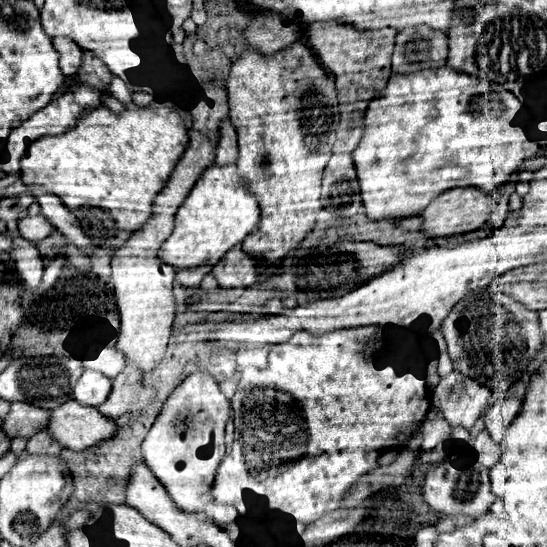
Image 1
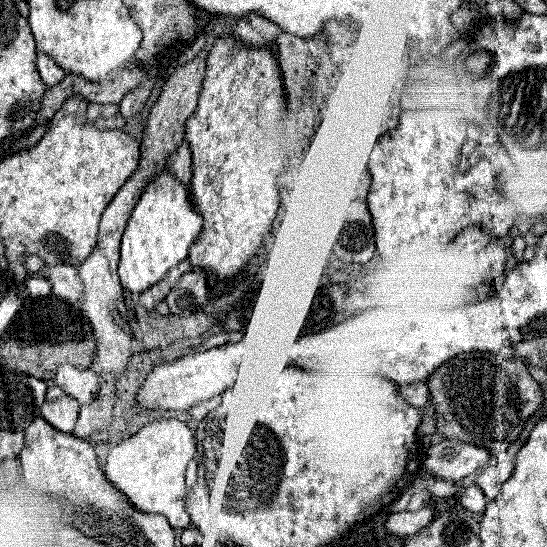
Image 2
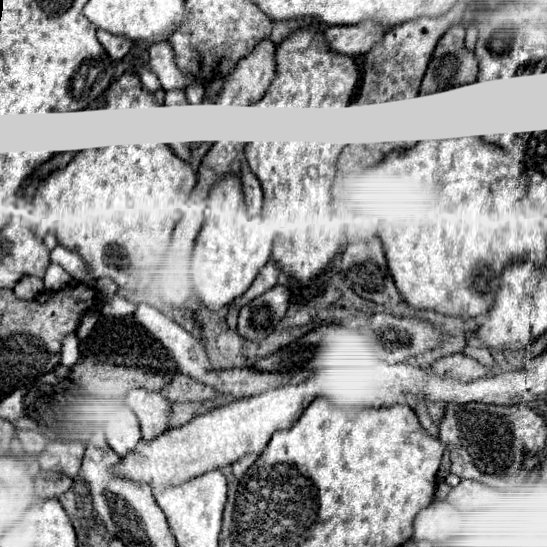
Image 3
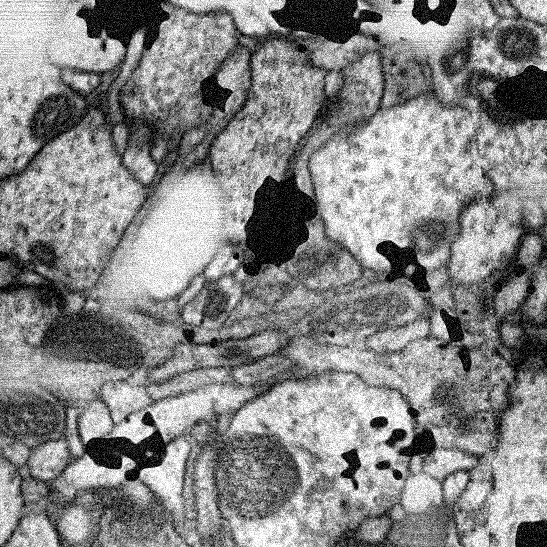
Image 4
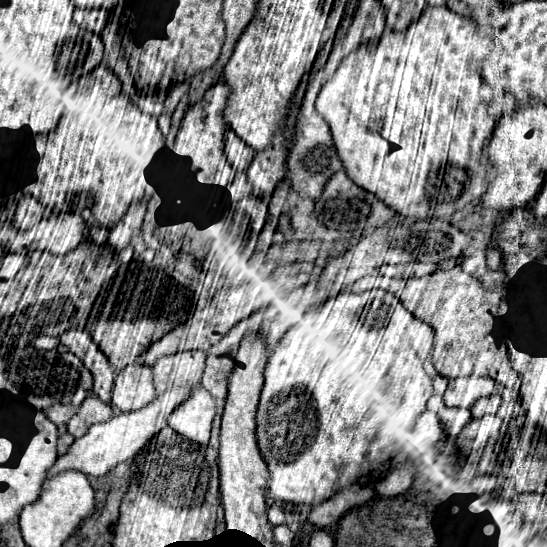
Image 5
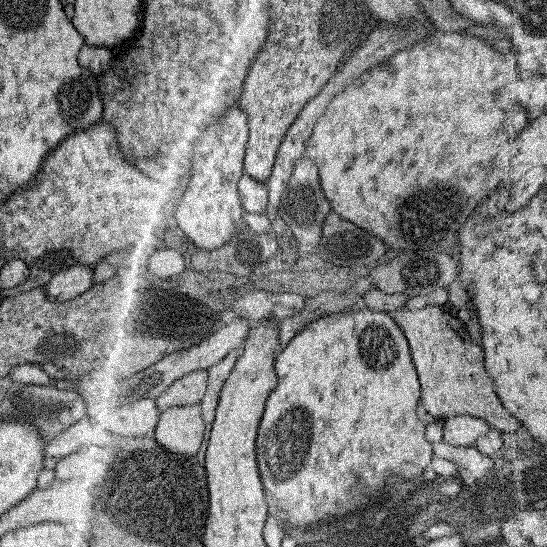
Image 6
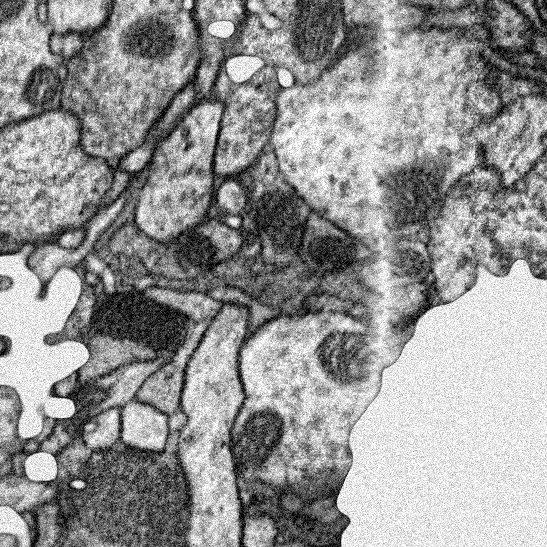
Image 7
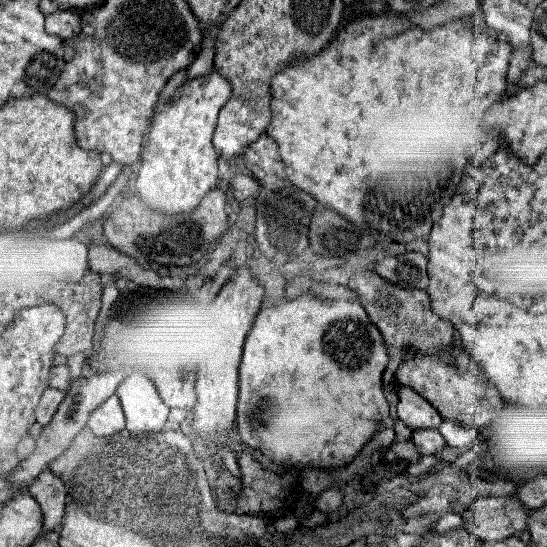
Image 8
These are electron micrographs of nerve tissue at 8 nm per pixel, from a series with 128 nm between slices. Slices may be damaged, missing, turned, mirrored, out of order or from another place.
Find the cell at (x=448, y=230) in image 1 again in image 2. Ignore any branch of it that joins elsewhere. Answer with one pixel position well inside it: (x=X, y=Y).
(x=477, y=256)

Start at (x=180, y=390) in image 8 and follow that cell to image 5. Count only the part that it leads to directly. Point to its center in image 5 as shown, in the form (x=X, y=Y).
(x=185, y=368)

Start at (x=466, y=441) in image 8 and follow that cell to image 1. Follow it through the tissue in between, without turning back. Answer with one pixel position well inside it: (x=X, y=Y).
(x=486, y=450)

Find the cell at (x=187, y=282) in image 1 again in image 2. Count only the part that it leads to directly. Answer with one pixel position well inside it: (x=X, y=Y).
(x=149, y=300)

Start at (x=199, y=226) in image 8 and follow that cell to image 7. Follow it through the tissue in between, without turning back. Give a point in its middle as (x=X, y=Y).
(x=195, y=252)

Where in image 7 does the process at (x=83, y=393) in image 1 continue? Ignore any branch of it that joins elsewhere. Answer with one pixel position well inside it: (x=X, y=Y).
(x=104, y=430)

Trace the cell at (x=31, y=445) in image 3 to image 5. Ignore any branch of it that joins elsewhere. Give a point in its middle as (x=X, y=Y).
(x=60, y=415)

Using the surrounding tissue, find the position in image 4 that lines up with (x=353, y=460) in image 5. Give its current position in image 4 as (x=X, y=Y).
(x=335, y=507)

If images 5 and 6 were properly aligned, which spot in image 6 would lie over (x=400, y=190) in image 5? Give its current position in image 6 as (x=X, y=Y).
(x=387, y=225)

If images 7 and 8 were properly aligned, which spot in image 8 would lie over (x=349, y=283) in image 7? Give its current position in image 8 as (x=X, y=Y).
(x=348, y=273)

